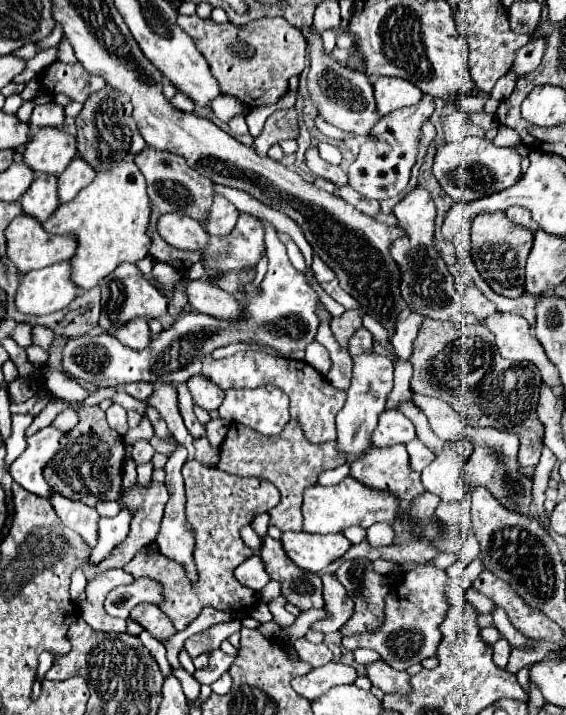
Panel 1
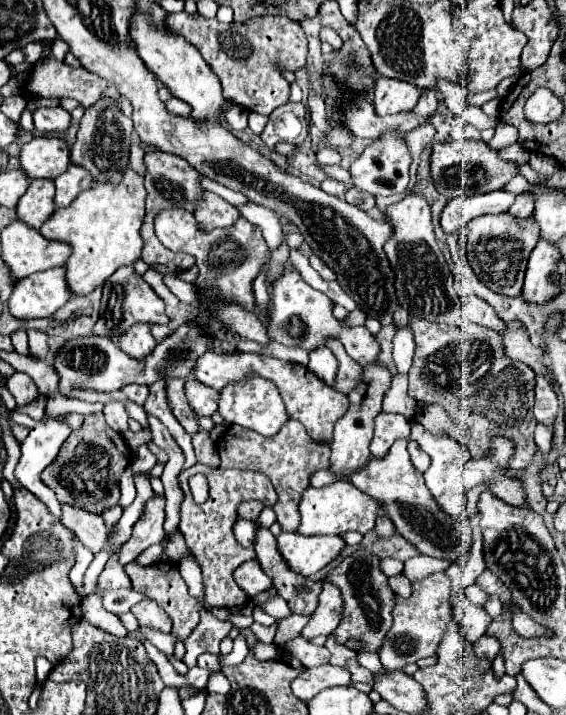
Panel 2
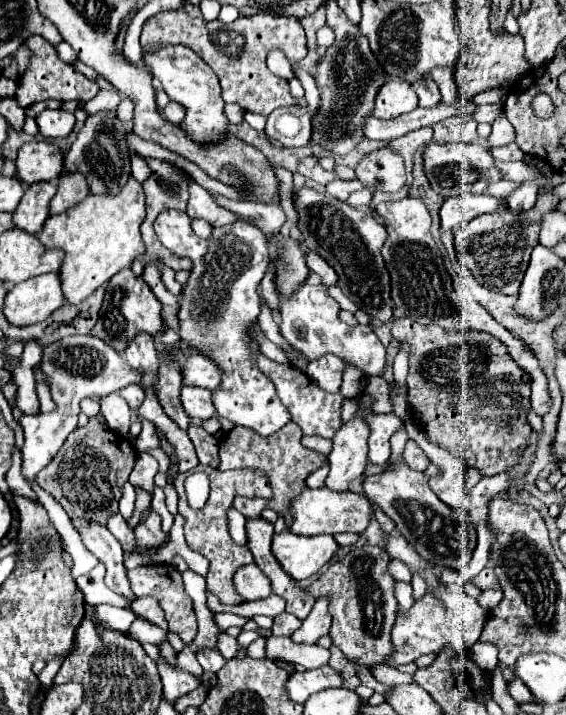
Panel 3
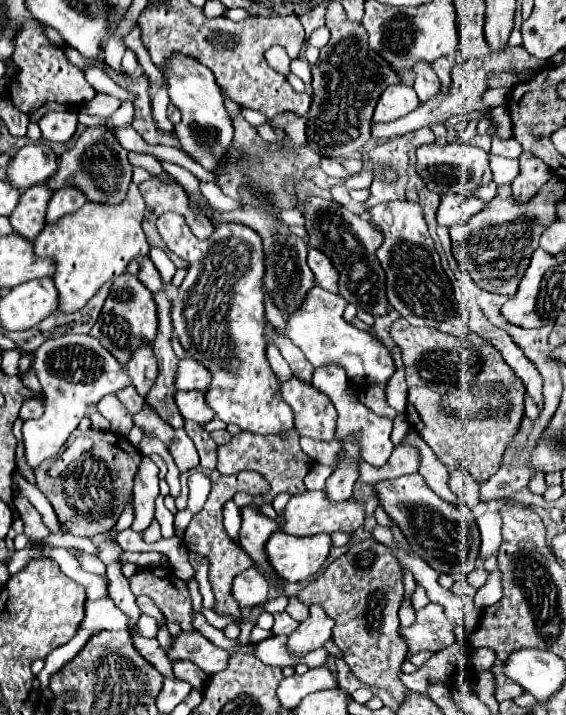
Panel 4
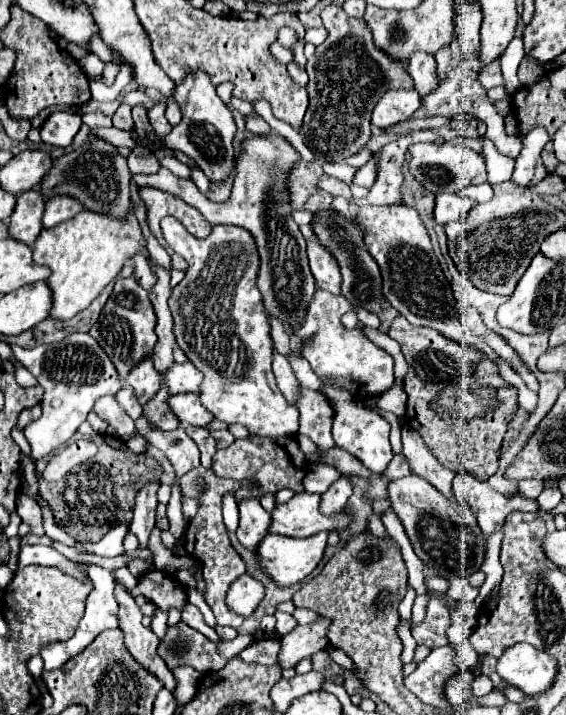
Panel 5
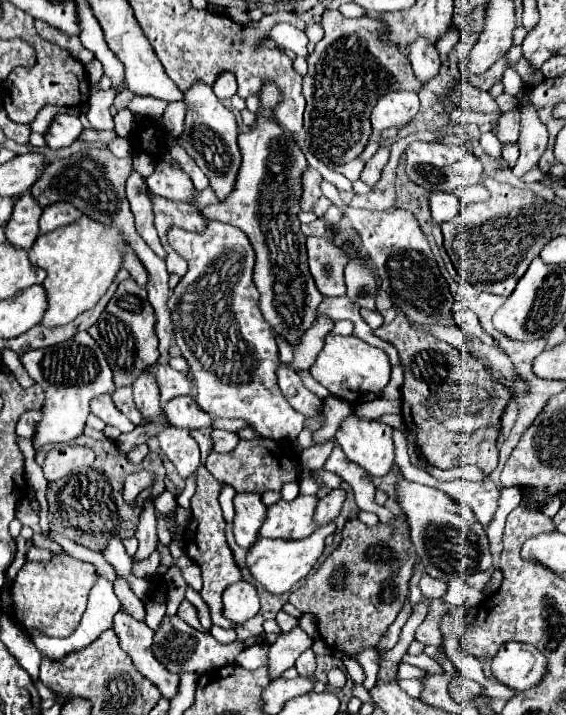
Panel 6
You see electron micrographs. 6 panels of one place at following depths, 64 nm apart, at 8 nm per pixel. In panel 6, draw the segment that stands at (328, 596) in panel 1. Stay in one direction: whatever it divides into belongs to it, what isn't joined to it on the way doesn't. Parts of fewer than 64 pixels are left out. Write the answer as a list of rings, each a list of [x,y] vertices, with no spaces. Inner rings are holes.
[[[300,626],[292,628],[288,634],[280,634],[268,654],[270,676],[278,678],[284,670],[294,666],[294,662],[302,652],[306,652],[312,646],[314,646],[314,638],[308,636]]]

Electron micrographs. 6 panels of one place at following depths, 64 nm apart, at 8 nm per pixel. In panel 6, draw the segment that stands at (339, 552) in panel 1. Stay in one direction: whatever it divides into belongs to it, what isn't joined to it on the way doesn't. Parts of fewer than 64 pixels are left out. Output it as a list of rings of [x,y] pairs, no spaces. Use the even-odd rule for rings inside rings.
[[[330,522],[322,528],[318,528],[312,536],[304,540],[280,540],[280,538],[258,538],[254,546],[248,550],[246,564],[252,572],[252,576],[266,586],[268,592],[272,594],[282,594],[292,590],[306,574],[312,570],[312,566],[318,562],[322,550],[324,550],[324,540],[328,534],[334,534],[336,524]]]

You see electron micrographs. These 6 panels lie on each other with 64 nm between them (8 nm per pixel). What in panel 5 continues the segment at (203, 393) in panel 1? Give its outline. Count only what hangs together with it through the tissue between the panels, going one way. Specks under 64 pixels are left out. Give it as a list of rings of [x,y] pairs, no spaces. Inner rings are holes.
[[[174,394],[168,400],[172,412],[178,416],[182,424],[192,424],[192,426],[206,426],[214,416],[200,404],[200,394]]]

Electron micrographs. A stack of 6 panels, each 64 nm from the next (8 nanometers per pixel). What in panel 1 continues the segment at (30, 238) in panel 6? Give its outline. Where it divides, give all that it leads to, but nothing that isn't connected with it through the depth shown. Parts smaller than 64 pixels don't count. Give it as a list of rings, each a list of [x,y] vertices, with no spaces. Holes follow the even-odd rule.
[[[40,174],[34,178],[32,186],[20,198],[24,214],[34,216],[40,222],[44,222],[44,220],[48,220],[48,216],[52,216],[52,212],[60,204],[56,180],[58,180],[56,176],[48,176],[48,174]]]

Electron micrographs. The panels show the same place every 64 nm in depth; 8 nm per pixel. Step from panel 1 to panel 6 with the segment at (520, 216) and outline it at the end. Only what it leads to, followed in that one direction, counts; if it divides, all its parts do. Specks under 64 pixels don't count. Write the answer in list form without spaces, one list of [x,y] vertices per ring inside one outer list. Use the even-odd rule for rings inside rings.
[[[520,100],[520,116],[522,116],[522,130],[520,130],[520,158],[516,160],[516,166],[512,168],[512,174],[520,180],[530,170],[538,170],[538,160],[546,150],[548,144],[548,130],[544,124],[540,124],[536,110],[524,100]]]

